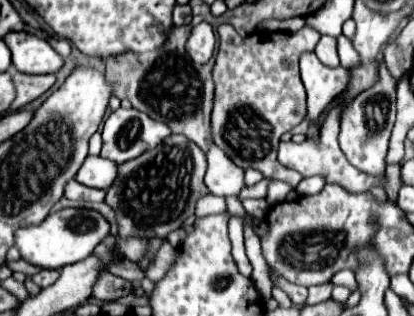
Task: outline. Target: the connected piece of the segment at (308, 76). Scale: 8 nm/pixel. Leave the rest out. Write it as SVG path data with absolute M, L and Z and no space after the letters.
M315 53L301 55L301 79L307 89L307 119L309 141L319 141L319 115L321 111L345 89L349 71L343 67L323 65Z

